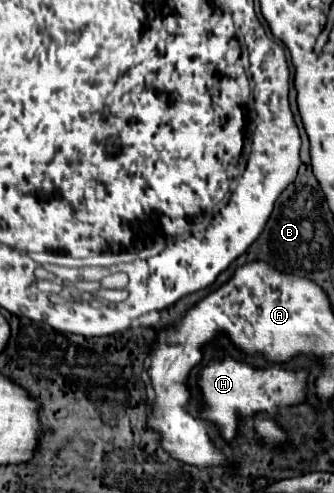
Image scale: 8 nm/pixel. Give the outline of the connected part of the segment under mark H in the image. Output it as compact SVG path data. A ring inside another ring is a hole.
M223 356L219 360L211 360L201 370L199 386L203 390L205 412L203 418L217 422L223 428L225 440L231 440L237 430L237 416L247 416L253 412L273 410L277 406L289 406L303 400L307 372L291 372L287 368L267 368L255 370L249 364L235 360L231 356Z

